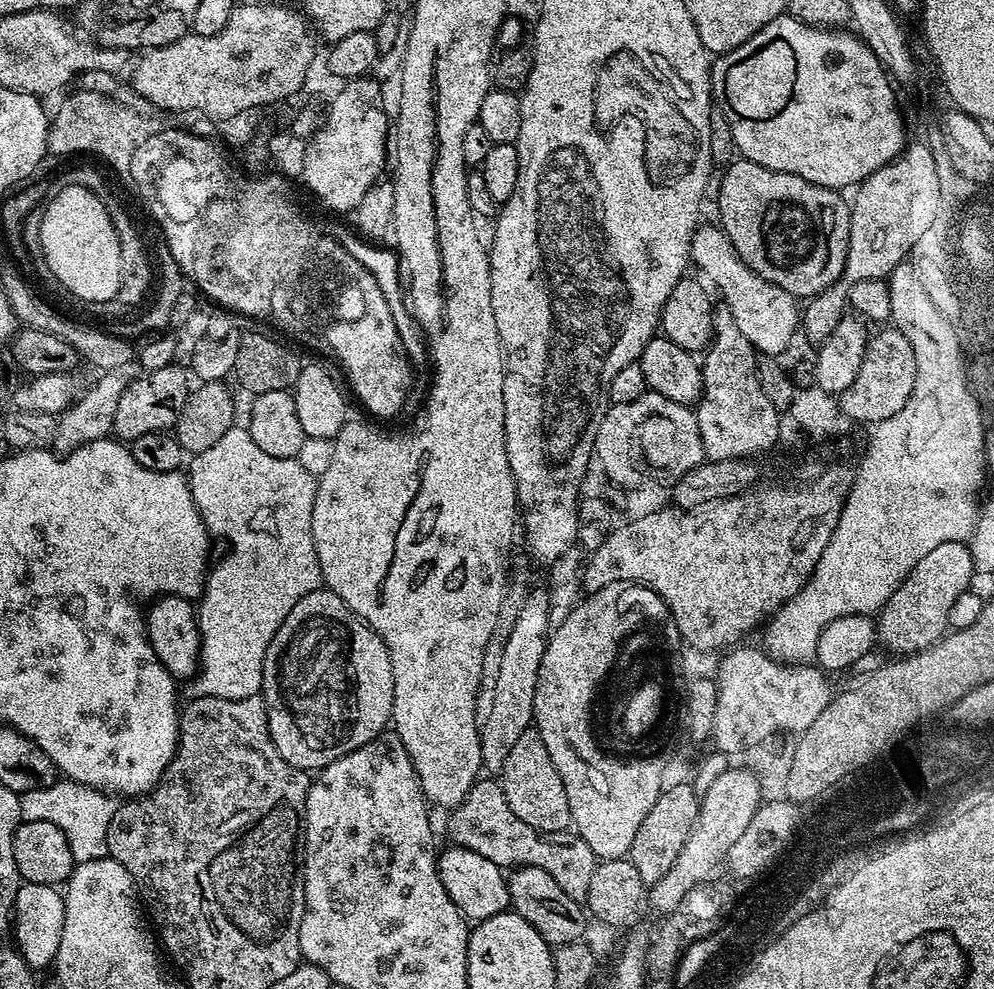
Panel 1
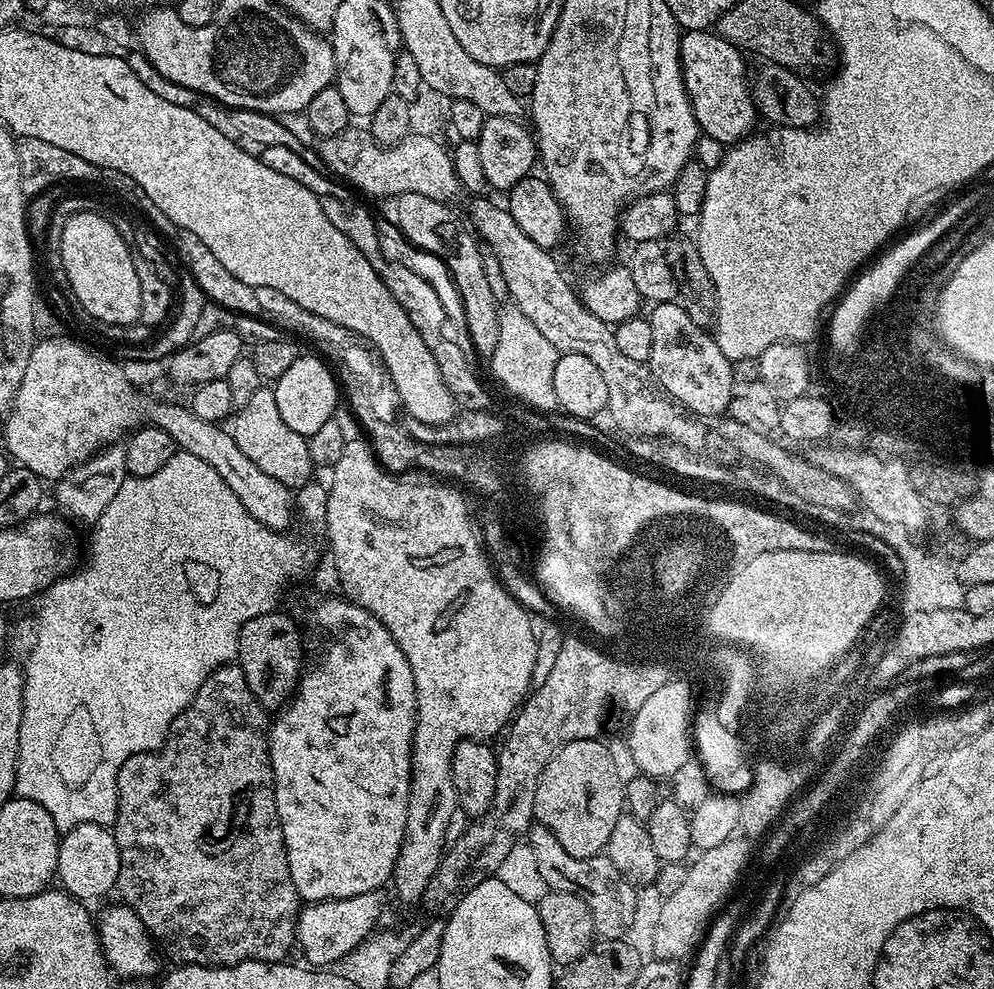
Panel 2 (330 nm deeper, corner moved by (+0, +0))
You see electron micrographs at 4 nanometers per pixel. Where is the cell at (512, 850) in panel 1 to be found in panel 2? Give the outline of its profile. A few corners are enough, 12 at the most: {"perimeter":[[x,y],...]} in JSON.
{"perimeter":[[545,824],[526,843],[553,892],[590,906],[597,937],[622,940],[637,889],[607,855],[574,858]]}

